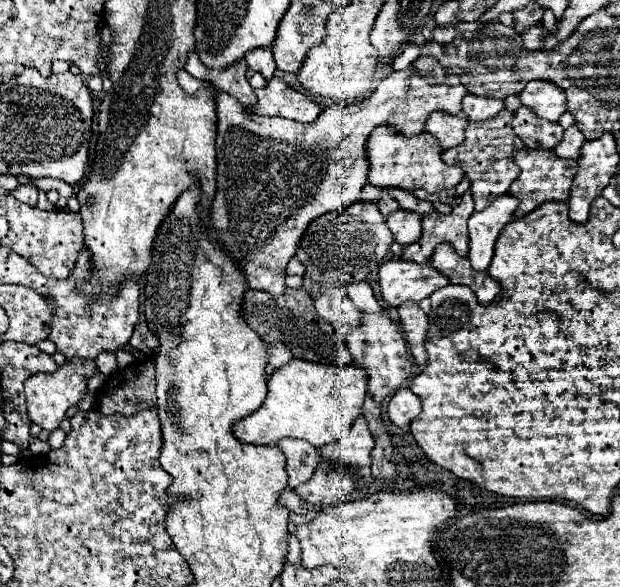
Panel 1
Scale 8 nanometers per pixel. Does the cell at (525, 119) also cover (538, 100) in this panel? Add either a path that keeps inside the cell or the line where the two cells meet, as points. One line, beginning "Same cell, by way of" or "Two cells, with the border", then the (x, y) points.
Two cells, with the border (522, 105), (530, 107), (530, 109), (533, 109), (536, 112), (536, 115), (539, 115), (542, 119), (546, 119), (546, 121), (558, 122)

